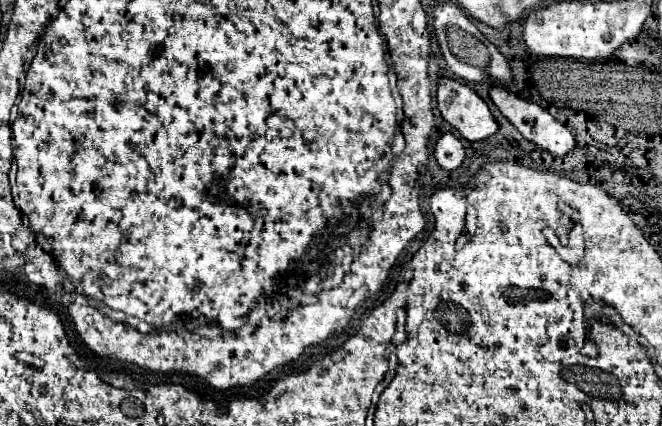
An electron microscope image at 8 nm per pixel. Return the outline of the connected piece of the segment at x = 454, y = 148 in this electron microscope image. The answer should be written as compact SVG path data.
M446 132L446 134L442 134L442 136L436 140L434 156L436 156L436 162L438 162L444 170L456 170L456 168L462 164L462 160L464 160L462 142L460 142L452 132Z

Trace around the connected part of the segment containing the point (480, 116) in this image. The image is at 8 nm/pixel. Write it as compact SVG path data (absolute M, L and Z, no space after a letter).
M440 78L436 102L442 118L470 142L484 140L498 130L498 122L488 104L470 86L458 80Z

